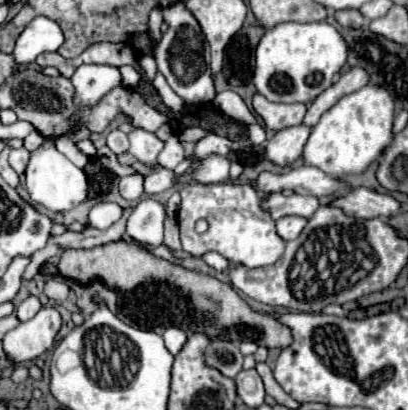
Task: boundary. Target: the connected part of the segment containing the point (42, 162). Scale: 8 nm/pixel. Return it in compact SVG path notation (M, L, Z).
M41 145L37 151L31 153L31 161L27 165L25 175L27 175L29 197L49 211L69 211L87 199L89 183L83 169L75 167L53 145Z

